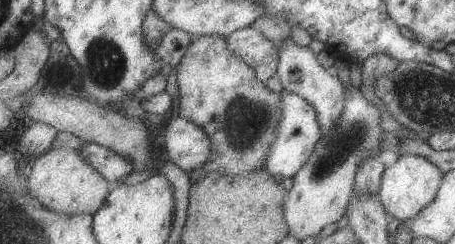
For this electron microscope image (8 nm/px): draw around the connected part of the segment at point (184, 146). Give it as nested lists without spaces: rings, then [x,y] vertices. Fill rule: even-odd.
[[[186,117],[169,120],[165,135],[167,156],[189,175],[213,159],[213,141],[206,128]]]

